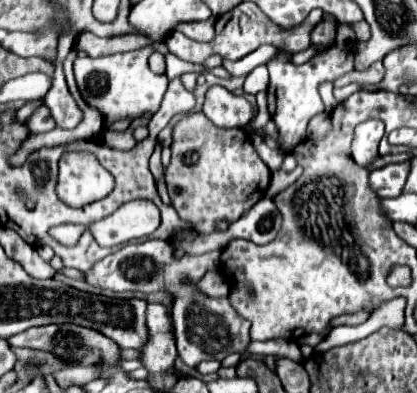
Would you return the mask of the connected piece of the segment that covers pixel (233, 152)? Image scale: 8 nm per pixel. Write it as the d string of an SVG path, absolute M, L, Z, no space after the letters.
M201 111L187 113L173 127L171 163L167 167L167 189L171 205L181 219L195 225L205 235L215 229L215 221L237 221L251 205L255 205L269 187L271 171L257 155L245 129L223 129L213 125Z

